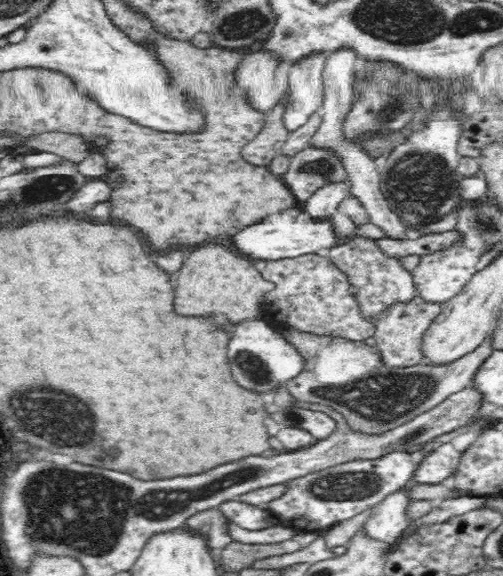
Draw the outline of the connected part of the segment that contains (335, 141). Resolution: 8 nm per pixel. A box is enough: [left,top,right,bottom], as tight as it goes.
[308,48,413,241]

